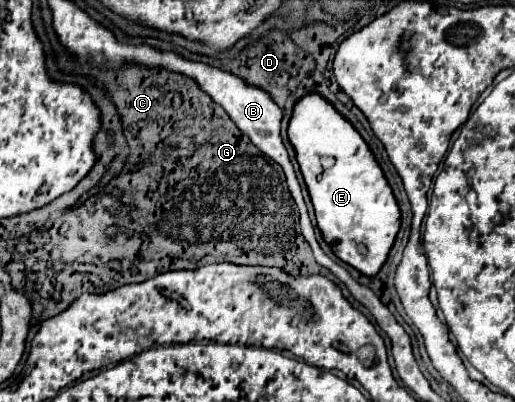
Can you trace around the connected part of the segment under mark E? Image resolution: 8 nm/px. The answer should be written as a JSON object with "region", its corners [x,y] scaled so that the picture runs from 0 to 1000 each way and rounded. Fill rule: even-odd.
{"region":[[[598,234],[571,264],[571,284],[559,313],[559,343],[575,373],[575,398],[598,463],[598,483],[614,522],[614,557],[625,577],[625,592],[637,602],[645,627],[664,652],[680,657],[707,687],[730,687],[746,662],[753,627],[769,597],[769,582],[777,572],[777,517],[718,368],[687,323],[687,313],[617,234]],[[699,612],[711,617],[707,632],[695,622]]]}

